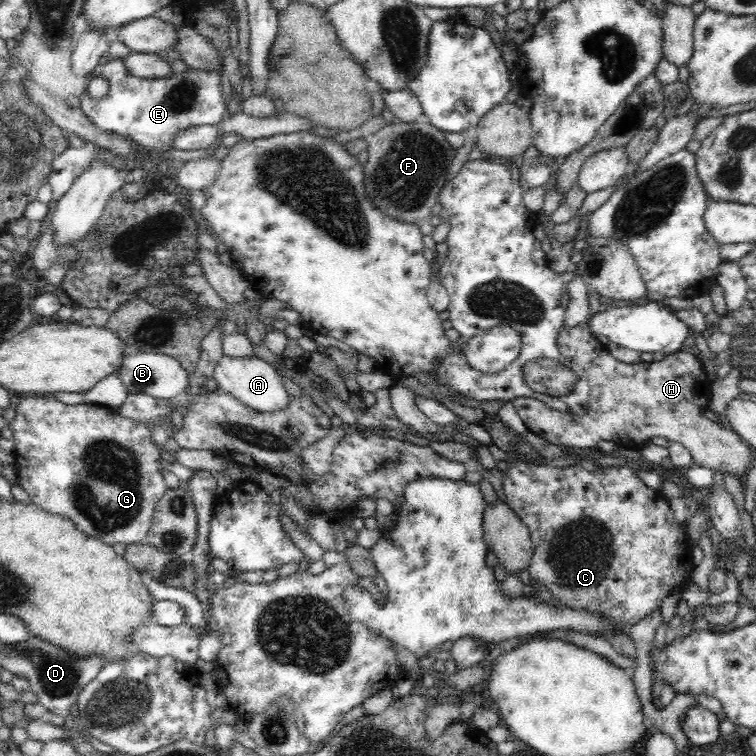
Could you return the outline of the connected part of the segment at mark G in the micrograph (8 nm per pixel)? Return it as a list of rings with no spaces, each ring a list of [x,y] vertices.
[[[22,396],[18,401],[18,408],[14,408],[16,418],[9,424],[16,444],[14,468],[18,470],[18,485],[28,493],[32,503],[47,514],[70,519],[84,536],[100,539],[111,547],[145,542],[156,506],[167,490],[157,461],[159,450],[154,446],[150,430],[118,412],[108,414],[110,408],[104,405],[68,406],[47,396]]]

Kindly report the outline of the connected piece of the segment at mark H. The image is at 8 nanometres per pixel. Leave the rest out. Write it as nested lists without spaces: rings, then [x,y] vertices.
[[[588,289],[586,320],[573,327],[566,325],[557,336],[557,348],[559,348],[564,361],[580,368],[589,379],[591,394],[587,412],[580,415],[570,415],[560,413],[560,411],[531,397],[514,398],[512,404],[515,412],[523,420],[529,432],[550,443],[575,449],[597,448],[601,441],[612,441],[619,448],[635,451],[642,448],[642,442],[646,444],[646,440],[652,436],[660,436],[669,442],[682,444],[691,452],[694,462],[700,466],[707,466],[714,471],[719,470],[723,474],[728,473],[737,479],[744,480],[748,470],[752,467],[754,452],[736,432],[724,429],[705,416],[704,412],[709,408],[713,381],[703,370],[702,363],[697,359],[697,356],[694,353],[680,350],[674,354],[666,355],[659,362],[641,361],[635,364],[618,362],[610,355],[604,345],[594,339],[594,332],[589,326],[589,320],[600,311],[599,298],[598,292]]]

